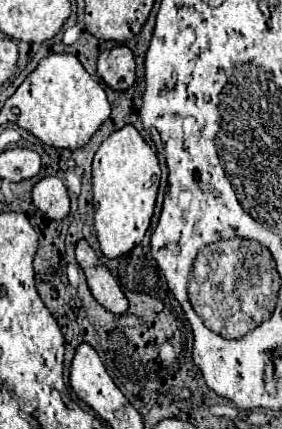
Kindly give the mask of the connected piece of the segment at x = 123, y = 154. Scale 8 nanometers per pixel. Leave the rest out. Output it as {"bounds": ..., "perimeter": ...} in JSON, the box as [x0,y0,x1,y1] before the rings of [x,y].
{"bounds":[93,126,161,258],"perimeter":[[[123,126],[115,130],[95,152],[93,158],[93,208],[95,208],[95,230],[103,256],[117,258],[127,254],[139,244],[149,228],[161,168],[157,154],[143,140],[135,126]]]}

